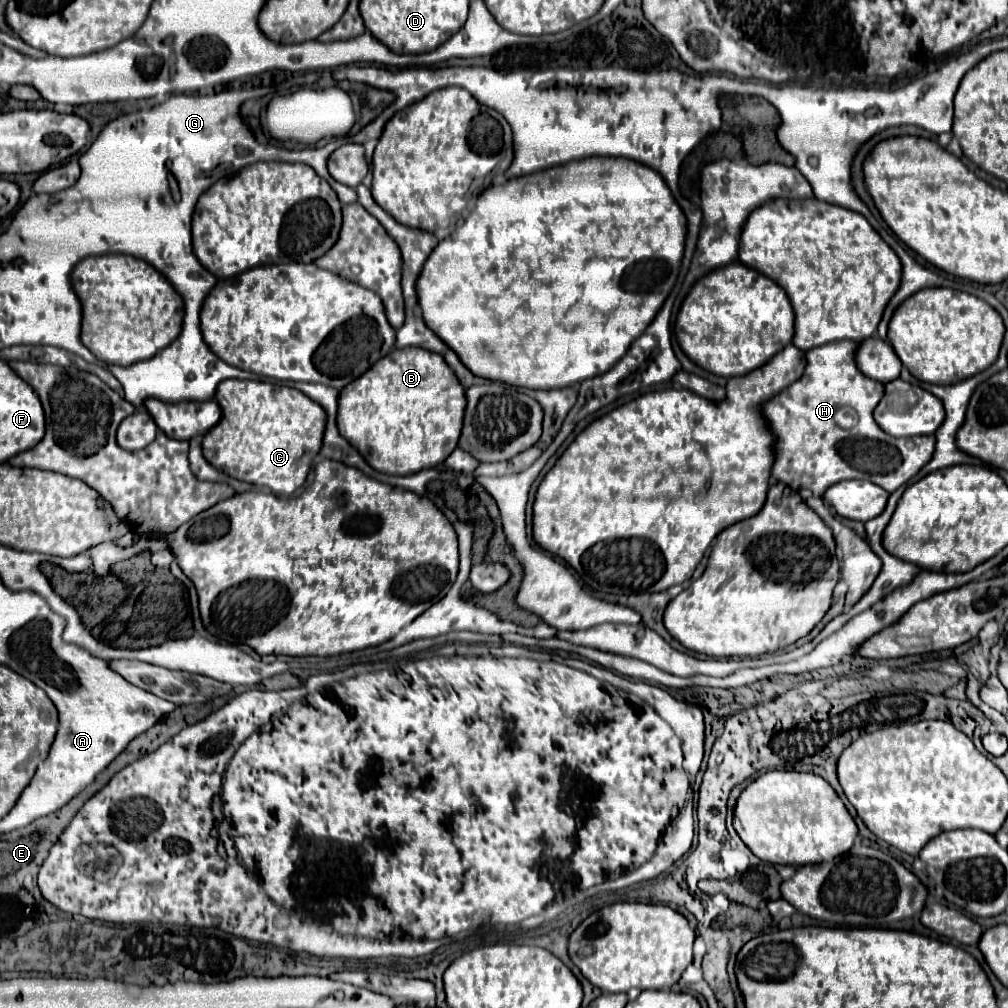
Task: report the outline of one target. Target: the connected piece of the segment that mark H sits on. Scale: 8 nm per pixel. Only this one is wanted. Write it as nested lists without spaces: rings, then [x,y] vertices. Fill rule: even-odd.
[[[841,340],[809,350],[803,376],[763,404],[761,414],[775,436],[777,454],[771,484],[783,482],[795,492],[807,488],[815,496],[823,496],[829,486],[859,478],[893,492],[931,460],[935,436],[897,440],[873,424],[873,408],[881,400],[883,384],[859,372],[855,364],[857,346],[853,340]]]

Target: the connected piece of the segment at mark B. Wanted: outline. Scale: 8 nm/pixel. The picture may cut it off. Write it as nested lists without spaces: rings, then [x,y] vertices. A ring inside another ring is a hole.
[[[401,348],[389,352],[389,356],[377,360],[369,372],[361,374],[349,388],[339,392],[337,428],[353,448],[365,456],[377,472],[385,474],[415,474],[423,468],[433,468],[445,462],[445,458],[457,448],[457,440],[465,414],[465,388],[453,376],[453,370],[435,352],[423,348]]]

